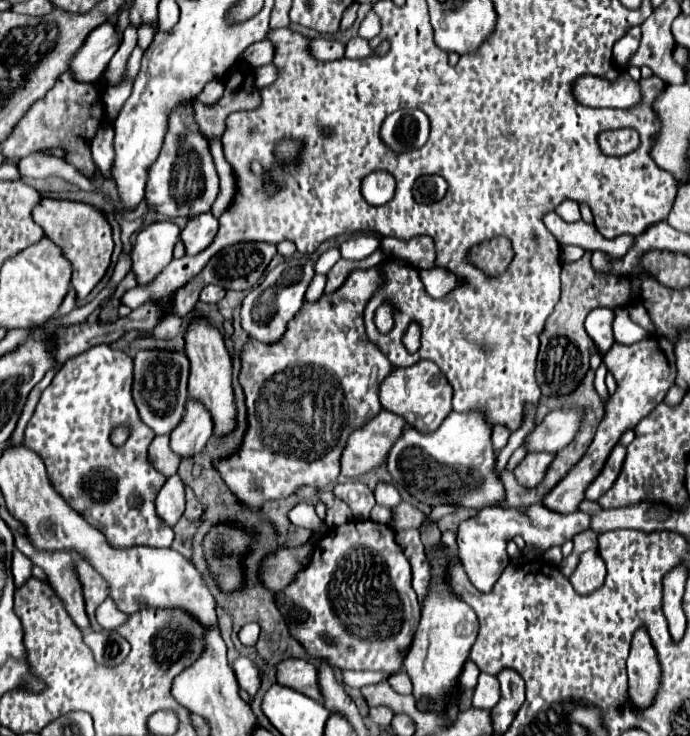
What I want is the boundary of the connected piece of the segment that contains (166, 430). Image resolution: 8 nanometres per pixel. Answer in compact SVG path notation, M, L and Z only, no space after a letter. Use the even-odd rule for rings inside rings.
M138 350L134 356L134 384L132 396L138 414L144 424L148 424L156 434L170 434L186 412L188 392L188 358L184 350Z

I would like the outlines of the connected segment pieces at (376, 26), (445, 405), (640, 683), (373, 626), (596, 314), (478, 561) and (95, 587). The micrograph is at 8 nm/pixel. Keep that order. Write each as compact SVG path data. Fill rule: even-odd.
M370 12L370 14L362 20L360 30L358 30L358 36L370 40L370 38L374 38L374 36L378 36L378 34L380 34L380 22L378 22L378 16L376 16L374 12Z
M422 360L408 368L392 368L392 372L382 380L378 390L382 408L402 416L410 426L420 432L436 430L442 420L452 412L452 386L446 382L442 372L434 362Z
M642 626L634 632L626 669L628 684L630 684L630 698L632 698L630 702L636 708L644 708L652 704L652 698L658 688L660 666L658 666L656 650L650 644L650 636Z
M350 520L342 526L330 528L324 536L320 536L314 544L314 552L310 564L296 572L292 582L274 594L278 610L286 620L290 636L302 644L302 648L312 658L322 658L334 668L344 670L372 670L398 674L402 670L404 652L412 642L414 630L420 618L420 606L416 592L412 588L412 570L408 558L402 554L400 546L394 542L394 530L386 524L378 524L372 520L358 522ZM294 612L306 612L306 620L298 622ZM318 632L330 632L336 640L334 646L328 646L320 640Z
M598 308L592 310L586 318L586 330L590 334L590 338L596 342L600 356L612 346L614 342L614 332L612 332L612 324L614 324L614 310L609 308Z
M542 504L529 507L482 508L476 516L464 520L458 528L458 558L470 582L480 592L490 592L496 580L502 576L502 572L508 566L510 556L506 552L506 540L510 540L514 534L522 534L524 542L533 548L538 558L542 558L545 551L552 546L561 546L563 557L566 557L573 549L573 542L570 538L586 530L588 526L590 526L590 516L584 512L562 516L562 514L550 512Z
M78 560L74 566L78 580L82 584L82 592L84 592L84 602L86 602L86 614L90 618L90 628L94 632L102 630L94 618L94 612L98 608L100 602L104 602L106 594L106 582L102 582L102 578L98 578L98 572L94 572L94 568L90 564L86 564L84 560Z

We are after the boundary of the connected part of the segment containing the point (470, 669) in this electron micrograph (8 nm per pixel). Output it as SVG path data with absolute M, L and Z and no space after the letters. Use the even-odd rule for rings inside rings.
M468 660L468 662L466 662L466 666L464 666L464 672L462 672L462 690L474 688L474 684L476 684L478 676L480 676L478 666L476 666L472 660Z

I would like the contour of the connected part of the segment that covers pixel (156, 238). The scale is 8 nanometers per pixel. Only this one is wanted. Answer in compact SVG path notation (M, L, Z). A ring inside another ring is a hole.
M154 222L146 226L132 250L132 272L138 284L152 282L170 262L172 248L180 238L180 228L172 222Z

